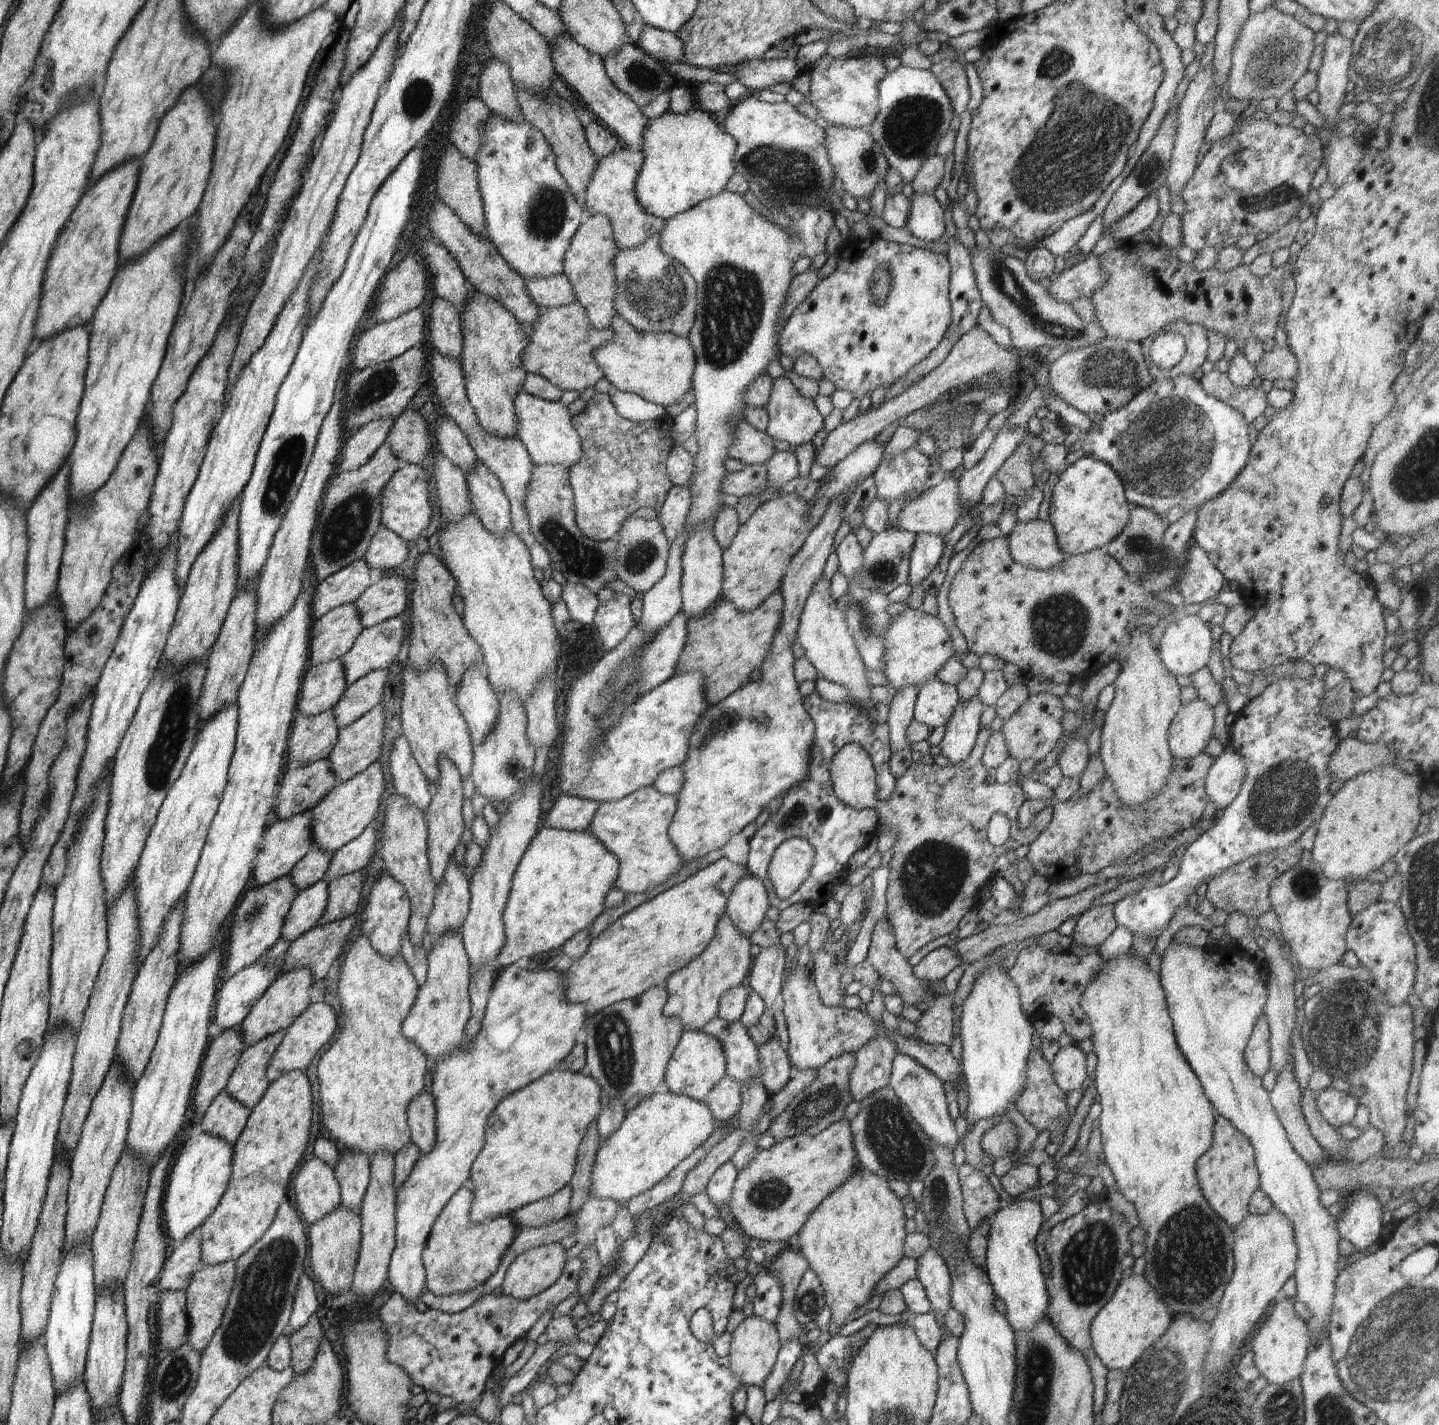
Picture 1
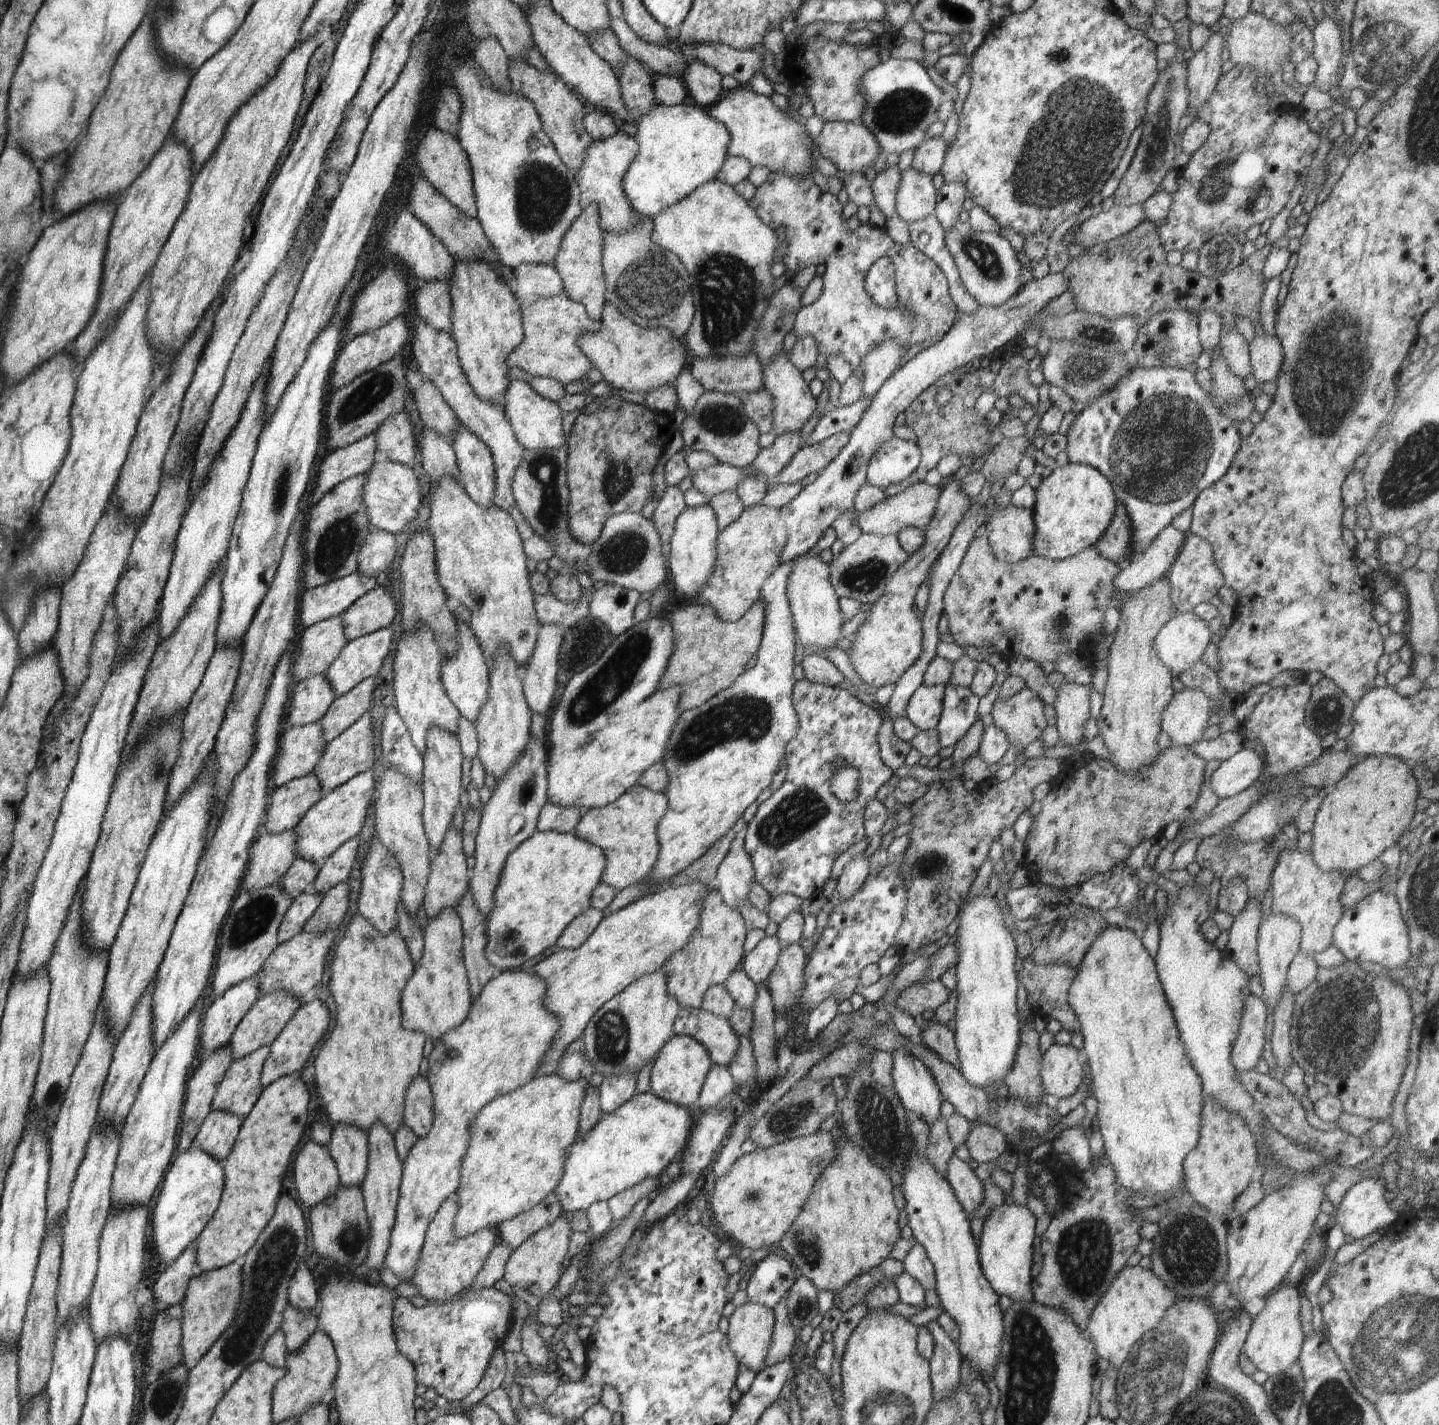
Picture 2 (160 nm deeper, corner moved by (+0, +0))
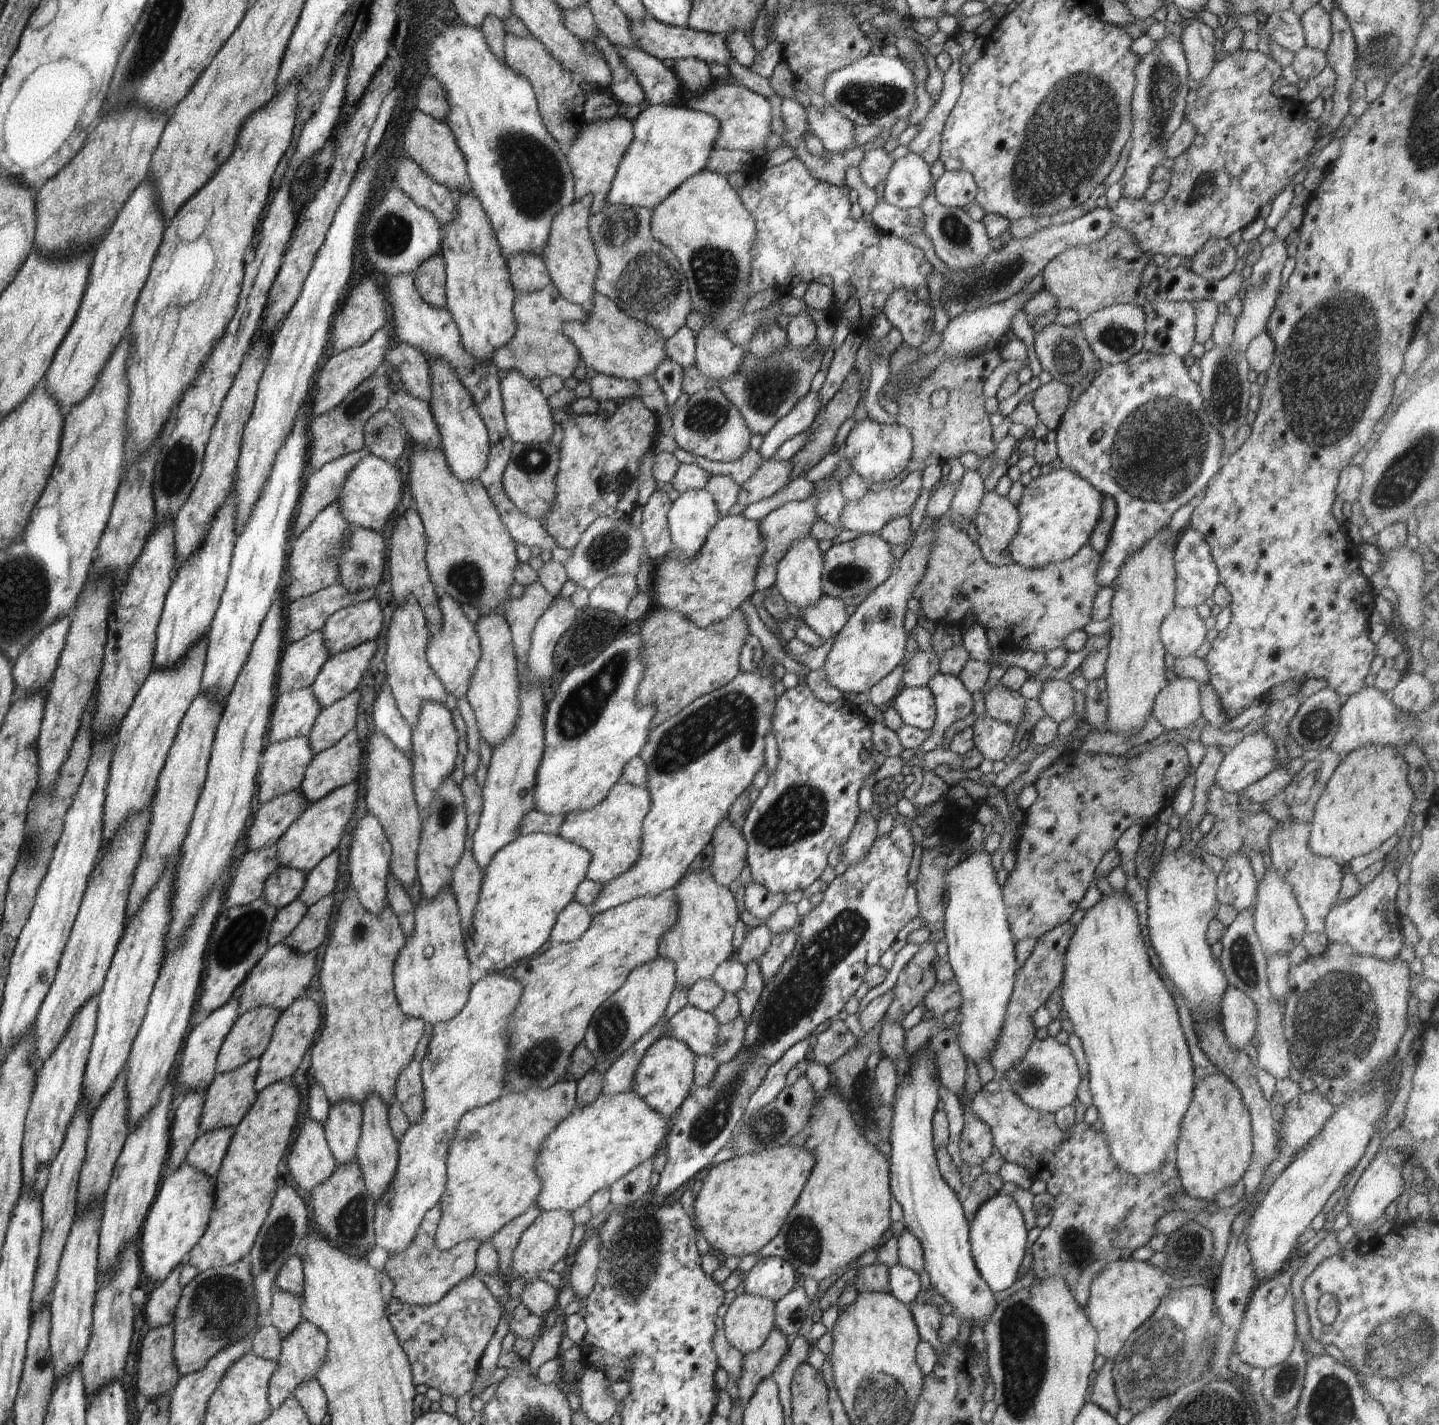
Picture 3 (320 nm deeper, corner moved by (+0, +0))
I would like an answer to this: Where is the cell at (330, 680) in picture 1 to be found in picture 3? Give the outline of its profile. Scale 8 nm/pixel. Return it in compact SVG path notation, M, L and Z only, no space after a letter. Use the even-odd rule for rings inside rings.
M311 688L277 695L269 718L267 743L307 737L321 710Z

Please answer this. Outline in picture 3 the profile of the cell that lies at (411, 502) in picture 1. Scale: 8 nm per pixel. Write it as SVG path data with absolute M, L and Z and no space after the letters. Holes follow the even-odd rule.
M370 453L348 471L343 488L338 495L340 512L351 529L362 527L382 534L384 528L392 523L390 518L396 515L395 508L400 502L402 493L400 488L402 482L398 468Z

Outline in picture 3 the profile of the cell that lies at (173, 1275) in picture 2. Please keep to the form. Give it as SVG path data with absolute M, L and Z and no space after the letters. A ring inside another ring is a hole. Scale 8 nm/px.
M181 1264L157 1284L156 1288L148 1295L146 1305L146 1322L150 1328L158 1328L173 1324L174 1311L179 1303L182 1287L178 1278L182 1270Z

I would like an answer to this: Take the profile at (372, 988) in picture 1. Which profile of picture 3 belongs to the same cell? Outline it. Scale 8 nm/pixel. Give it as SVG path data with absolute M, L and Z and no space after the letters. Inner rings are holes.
M351 884L346 887L344 891L344 899L336 912L336 922L334 922L334 928L332 928L332 934L330 934L330 941L326 946L322 964L320 964L319 989L325 996L324 1004L326 1004L326 1012L324 1012L324 1014L326 1014L326 1016L324 1016L324 1028L322 1028L322 1034L321 1036L318 1036L318 1040L314 1042L314 1046L311 1046L311 1065L307 1072L310 1079L322 1085L330 1104L343 1101L344 1099L352 1099L360 1105L370 1093L378 1093L379 1097L385 1102L387 1108L397 1100L395 1095L397 1076L400 1074L400 1069L403 1069L403 1066L408 1066L408 1063L412 1060L414 1052L416 1052L416 1046L418 1046L418 1040L422 1038L422 1033L424 1032L424 1021L421 1021L419 1018L412 1018L405 1015L401 1011L398 999L395 995L393 964L395 963L395 956L404 946L405 940L405 934L400 926L398 917L389 906L383 908L378 914L372 914L362 906L356 889Z

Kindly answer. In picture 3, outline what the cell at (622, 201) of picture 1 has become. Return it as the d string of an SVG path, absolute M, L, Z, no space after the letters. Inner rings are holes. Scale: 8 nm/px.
M618 115L612 118L584 122L582 130L576 135L565 154L574 177L575 200L587 194L593 194L590 214L601 213L607 202L607 194L614 180L623 154L634 138L633 124L626 117Z

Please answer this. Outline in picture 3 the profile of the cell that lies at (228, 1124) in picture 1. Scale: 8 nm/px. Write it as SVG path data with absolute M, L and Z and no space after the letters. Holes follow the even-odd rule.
M235 1127L200 1133L187 1152L185 1162L210 1178L215 1178L234 1133Z

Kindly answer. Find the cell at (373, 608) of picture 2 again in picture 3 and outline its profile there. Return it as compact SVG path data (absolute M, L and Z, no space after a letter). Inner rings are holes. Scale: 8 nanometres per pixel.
M371 598L328 617L321 633L330 656L374 641L382 630L382 609L383 603Z

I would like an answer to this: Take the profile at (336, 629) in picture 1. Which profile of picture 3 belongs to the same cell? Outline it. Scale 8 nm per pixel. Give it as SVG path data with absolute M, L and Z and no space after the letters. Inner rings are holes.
M321 630L286 644L277 668L276 694L310 689L329 658Z

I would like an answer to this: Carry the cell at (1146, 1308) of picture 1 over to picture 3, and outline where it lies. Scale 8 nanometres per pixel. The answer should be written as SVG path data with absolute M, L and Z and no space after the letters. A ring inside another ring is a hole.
M1118 1258L1109 1262L1092 1279L1086 1304L1088 1320L1097 1332L1096 1354L1102 1354L1104 1358L1114 1361L1130 1334L1154 1314L1161 1298L1172 1289L1186 1286L1184 1282L1186 1280L1178 1280L1146 1261Z

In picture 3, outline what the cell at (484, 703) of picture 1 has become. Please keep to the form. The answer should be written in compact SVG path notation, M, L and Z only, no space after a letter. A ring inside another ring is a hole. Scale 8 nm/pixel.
M439 592L439 607L442 615L442 628L436 634L430 632L425 650L427 661L447 692L458 700L467 694L472 673L479 663L481 653L479 636L474 624L465 617L462 605L448 593Z

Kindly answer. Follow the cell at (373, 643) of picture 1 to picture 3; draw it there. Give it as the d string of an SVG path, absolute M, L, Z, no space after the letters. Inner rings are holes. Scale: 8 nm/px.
M375 641L334 654L324 663L311 686L322 709L357 690L360 679L376 652Z

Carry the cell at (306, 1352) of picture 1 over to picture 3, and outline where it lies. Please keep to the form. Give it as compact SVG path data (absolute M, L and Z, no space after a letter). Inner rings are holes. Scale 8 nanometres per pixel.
M274 1285L271 1309L267 1316L267 1322L276 1327L280 1338L286 1338L304 1319L301 1313L301 1298Z

